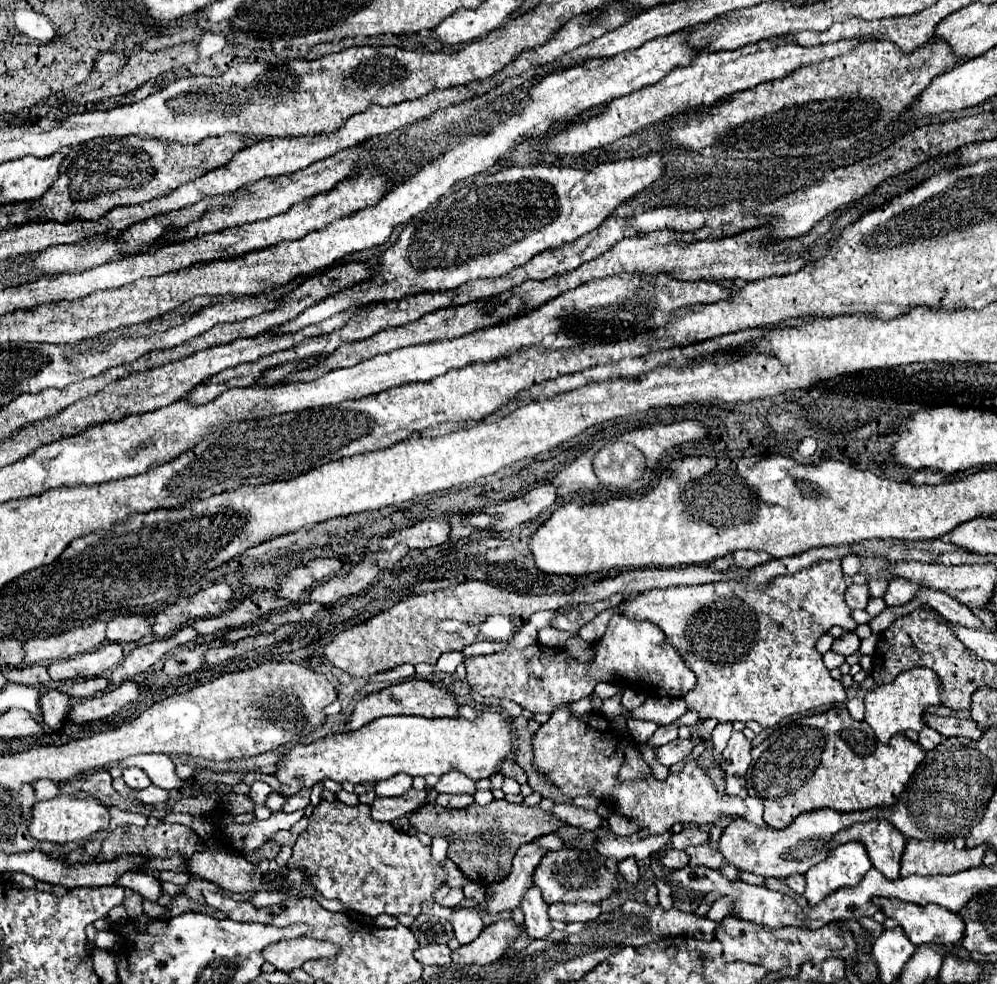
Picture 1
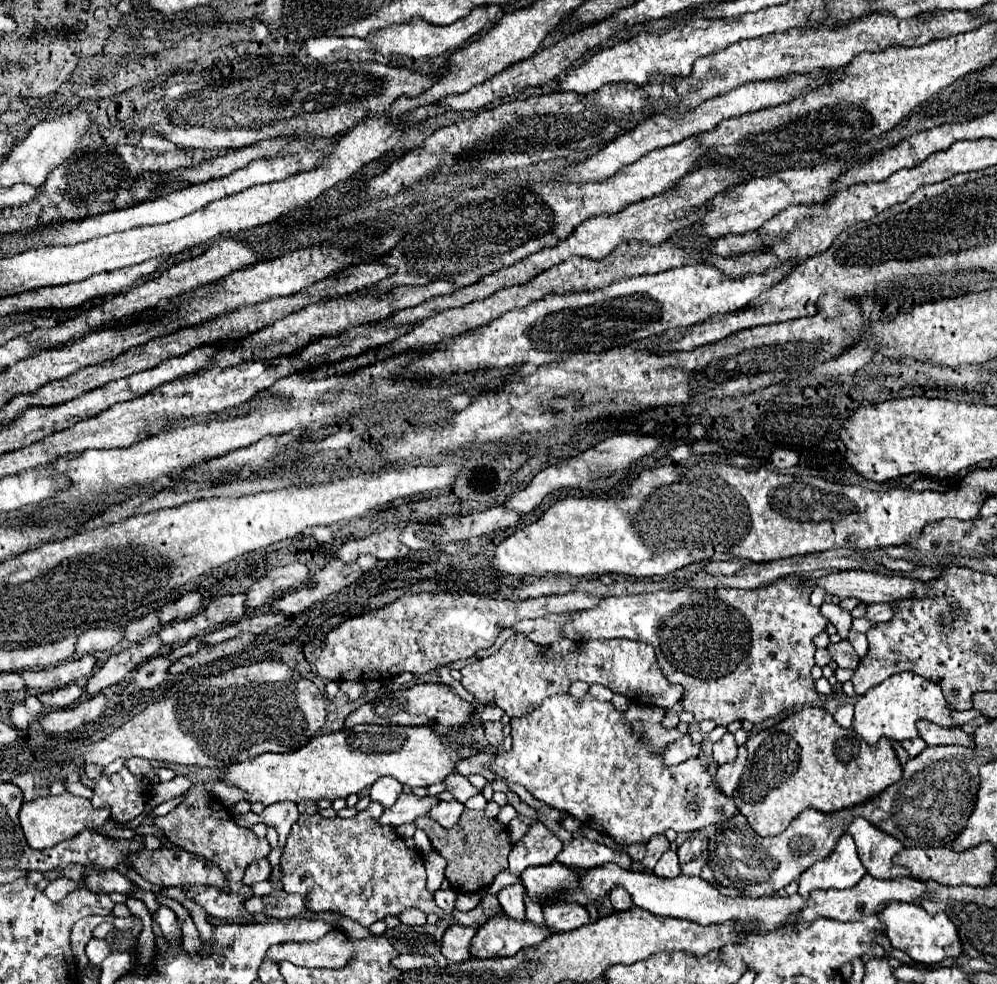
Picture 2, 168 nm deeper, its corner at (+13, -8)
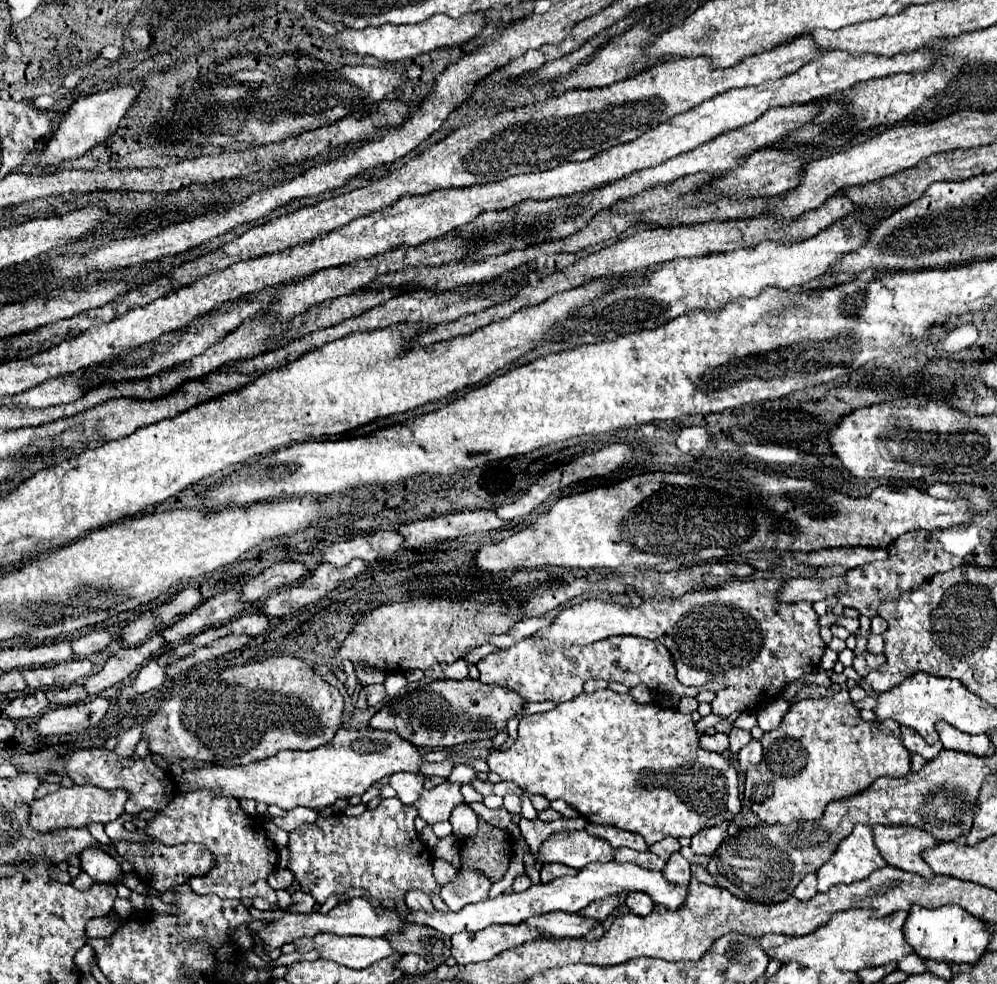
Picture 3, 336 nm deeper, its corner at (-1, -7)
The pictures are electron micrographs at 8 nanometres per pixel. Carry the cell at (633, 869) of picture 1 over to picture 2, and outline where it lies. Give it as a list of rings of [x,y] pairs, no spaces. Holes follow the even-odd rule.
[[[614,887],[610,891],[610,901],[612,901],[616,911],[626,911],[626,909],[630,909],[634,905],[634,903],[630,903],[630,895],[628,895],[628,891],[624,887]]]

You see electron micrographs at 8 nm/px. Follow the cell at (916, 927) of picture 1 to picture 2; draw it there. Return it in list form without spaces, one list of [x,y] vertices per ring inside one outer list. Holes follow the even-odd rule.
[[[888,903],[878,913],[878,919],[884,925],[884,933],[890,939],[892,947],[904,951],[918,963],[932,965],[932,963],[940,963],[946,957],[958,957],[962,953],[958,931],[944,913],[930,915],[914,903]]]

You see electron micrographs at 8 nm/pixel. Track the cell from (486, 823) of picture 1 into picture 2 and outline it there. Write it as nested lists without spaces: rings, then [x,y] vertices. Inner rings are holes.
[[[464,809],[458,823],[450,829],[442,829],[440,823],[430,819],[428,815],[420,817],[414,825],[416,829],[426,831],[434,849],[446,859],[446,879],[456,893],[484,891],[494,881],[494,877],[508,867],[508,853],[512,847],[508,827],[498,819],[488,819],[484,811]]]

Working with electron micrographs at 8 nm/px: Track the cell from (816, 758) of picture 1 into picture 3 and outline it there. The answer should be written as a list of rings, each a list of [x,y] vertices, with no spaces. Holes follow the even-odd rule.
[[[848,690],[826,698],[798,700],[782,724],[762,736],[764,756],[758,766],[746,770],[744,802],[766,824],[790,824],[792,820],[818,820],[832,800],[854,796],[866,790],[880,776],[902,778],[910,772],[910,752],[902,744],[900,724],[894,720],[866,722],[854,708]]]

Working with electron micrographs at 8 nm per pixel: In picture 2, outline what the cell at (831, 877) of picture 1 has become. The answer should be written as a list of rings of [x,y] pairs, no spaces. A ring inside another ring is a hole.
[[[842,835],[832,855],[814,863],[800,875],[798,893],[806,899],[814,889],[850,889],[864,875],[866,869],[858,859],[854,839],[850,835]]]

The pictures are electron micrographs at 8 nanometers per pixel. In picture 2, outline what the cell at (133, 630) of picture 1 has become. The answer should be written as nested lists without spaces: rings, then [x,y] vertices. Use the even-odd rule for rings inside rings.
[[[90,629],[90,631],[86,631],[78,637],[76,653],[86,655],[86,653],[92,653],[92,651],[112,649],[122,639],[124,639],[124,635],[120,631],[114,631],[114,629]]]

